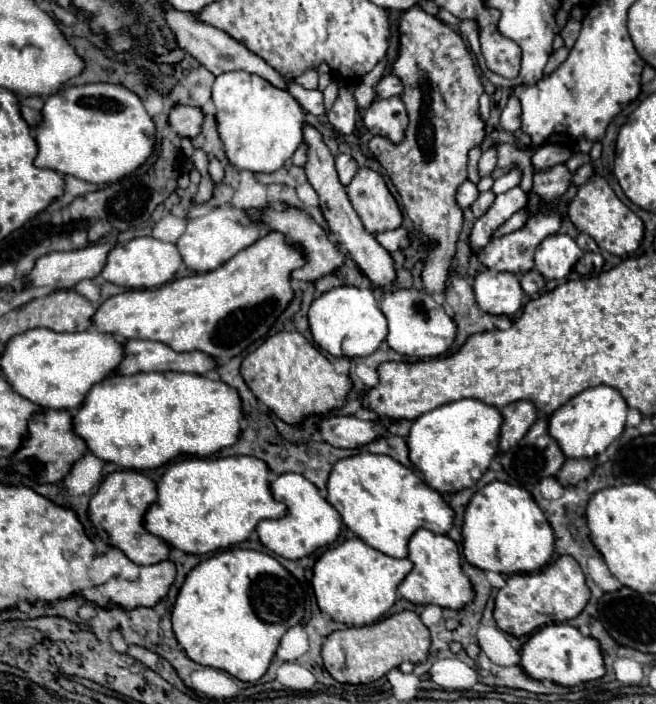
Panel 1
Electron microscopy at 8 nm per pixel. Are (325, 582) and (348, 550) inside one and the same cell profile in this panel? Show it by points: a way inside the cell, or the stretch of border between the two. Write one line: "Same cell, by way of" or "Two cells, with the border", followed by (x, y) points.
Same cell, by way of (331, 558)

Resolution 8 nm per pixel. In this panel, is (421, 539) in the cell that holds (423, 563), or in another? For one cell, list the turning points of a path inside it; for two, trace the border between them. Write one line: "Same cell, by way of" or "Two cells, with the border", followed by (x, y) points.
Same cell, by way of (415, 552)

